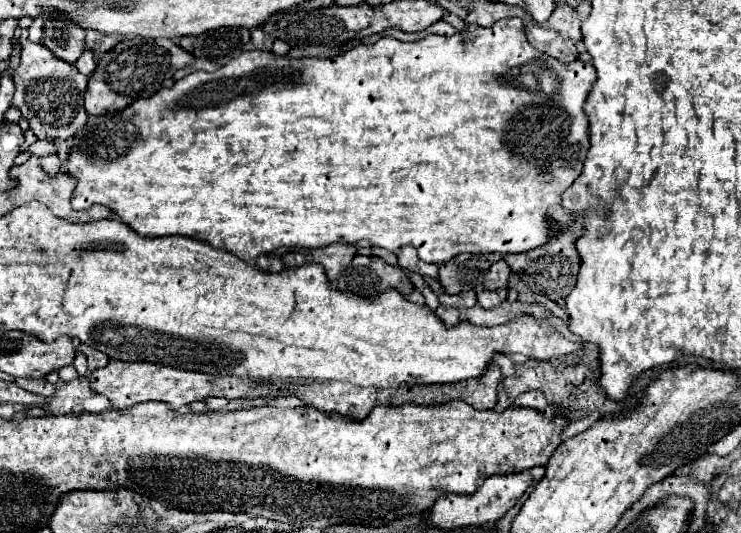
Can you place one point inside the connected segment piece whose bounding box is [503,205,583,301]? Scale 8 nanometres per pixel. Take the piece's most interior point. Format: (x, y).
(551, 269)

